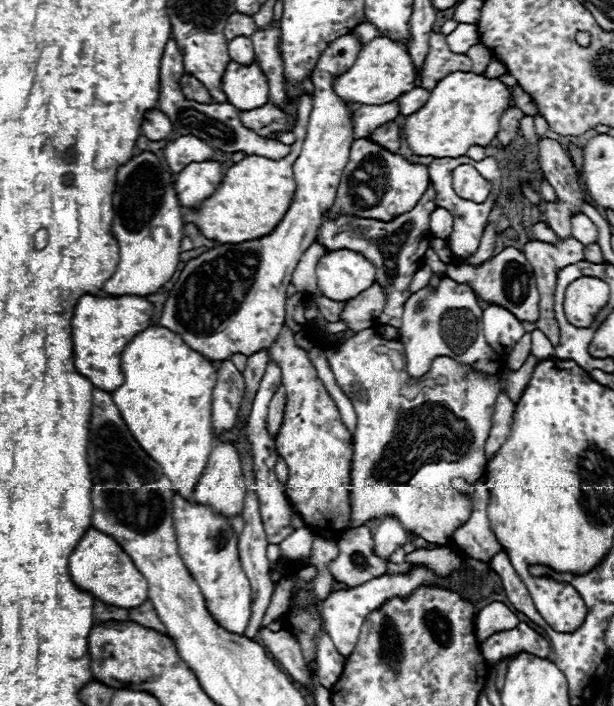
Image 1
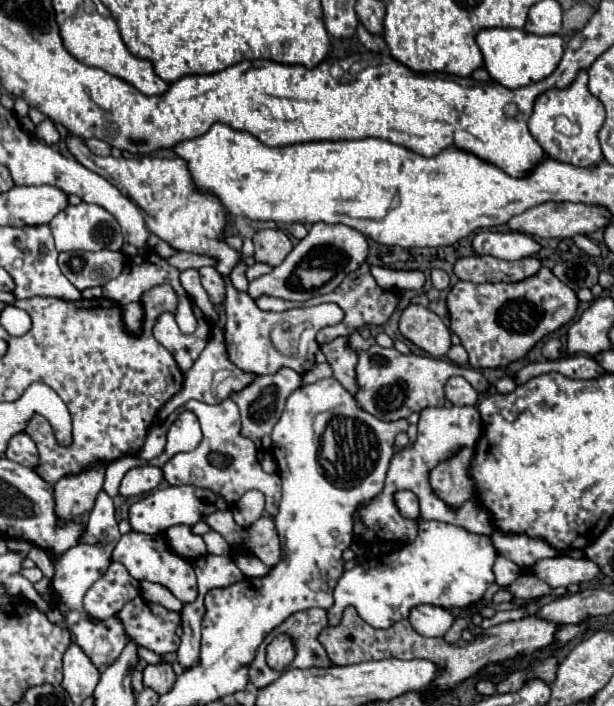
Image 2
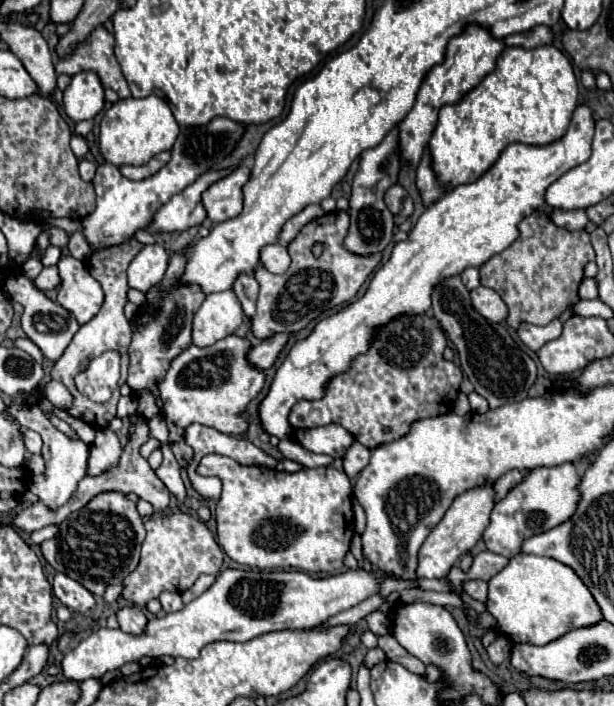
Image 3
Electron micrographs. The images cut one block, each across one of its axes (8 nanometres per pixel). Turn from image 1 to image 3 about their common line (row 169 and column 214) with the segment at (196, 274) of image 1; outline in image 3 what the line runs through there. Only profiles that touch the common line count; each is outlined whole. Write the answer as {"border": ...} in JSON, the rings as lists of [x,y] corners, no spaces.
{"border":[[[232,290],[208,294],[192,320],[192,344],[212,346],[230,336],[242,324],[244,312]]]}

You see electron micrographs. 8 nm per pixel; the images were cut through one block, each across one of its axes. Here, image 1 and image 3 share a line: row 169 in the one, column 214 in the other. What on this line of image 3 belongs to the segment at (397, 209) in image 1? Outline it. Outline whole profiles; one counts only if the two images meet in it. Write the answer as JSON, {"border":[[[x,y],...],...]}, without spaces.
{"border":[[[228,336],[208,348],[188,346],[178,358],[174,358],[170,370],[166,372],[166,378],[158,384],[162,416],[170,428],[168,446],[182,468],[186,468],[194,458],[192,448],[184,440],[186,428],[190,424],[198,422],[204,426],[212,426],[220,432],[244,434],[246,422],[240,416],[240,412],[252,398],[256,398],[256,394],[264,386],[264,372],[254,368],[246,360],[248,350],[248,340],[238,336]]]}

